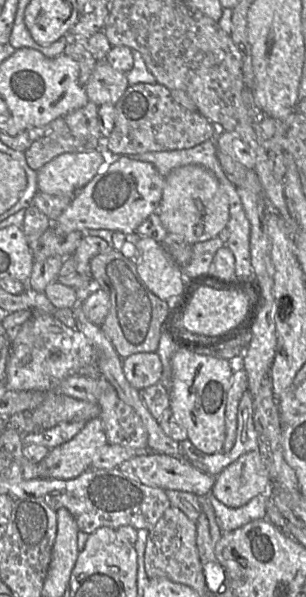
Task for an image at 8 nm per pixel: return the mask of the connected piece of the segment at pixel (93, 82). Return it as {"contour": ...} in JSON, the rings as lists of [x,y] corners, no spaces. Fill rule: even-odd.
{"contour":[[[98,60],[84,88],[89,101],[101,106],[115,105],[129,86],[126,73],[114,69],[105,60]]]}

